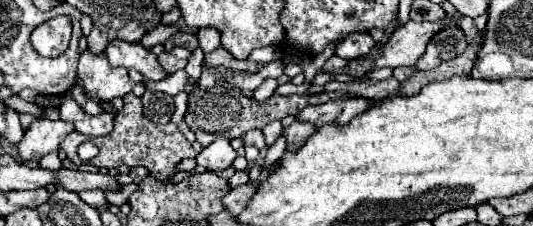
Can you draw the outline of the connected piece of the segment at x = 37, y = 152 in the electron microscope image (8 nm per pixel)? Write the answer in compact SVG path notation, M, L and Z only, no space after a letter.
M37 118L25 132L21 144L17 146L23 162L39 162L45 154L59 150L59 144L67 134L75 132L75 126L65 120Z

